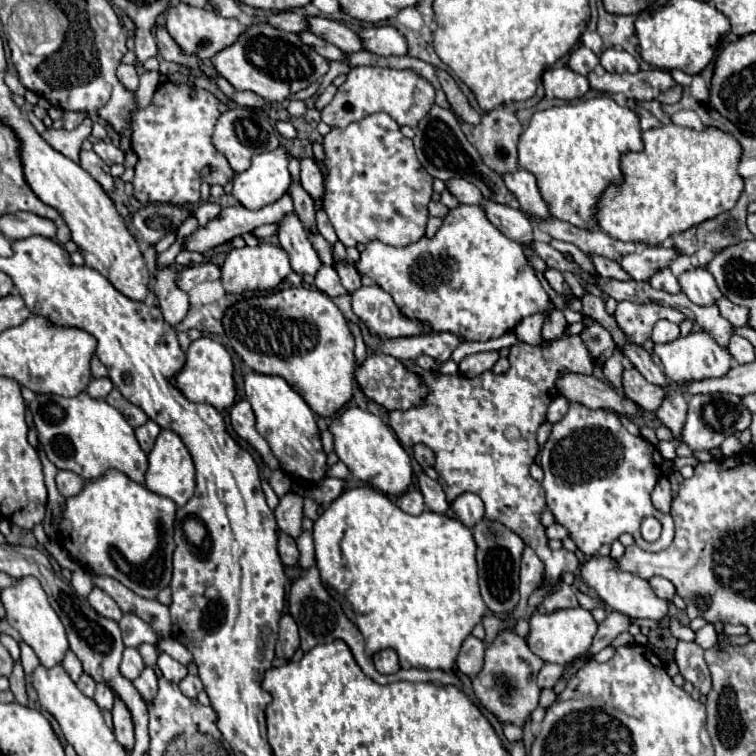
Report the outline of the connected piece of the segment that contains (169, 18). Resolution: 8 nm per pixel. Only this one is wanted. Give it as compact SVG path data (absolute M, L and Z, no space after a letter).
M180 3L178 7L170 7L166 11L166 29L174 37L174 41L184 49L184 53L198 55L200 59L212 59L224 47L230 47L232 43L236 43L236 39L248 27L242 25L238 19L224 19L224 17L220 17L214 11L198 9L198 7Z

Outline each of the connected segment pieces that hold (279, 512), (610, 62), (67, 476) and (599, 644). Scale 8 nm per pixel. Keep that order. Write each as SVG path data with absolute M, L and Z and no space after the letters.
M286 493L278 507L274 509L274 515L276 515L276 523L278 523L278 529L282 529L284 533L288 533L290 537L298 537L302 533L302 503L304 499L296 493Z
M610 47L602 53L602 59L600 59L600 65L610 71L610 73L624 73L624 71L630 71L630 73L636 73L638 71L638 61L624 49L616 49L616 47Z
M58 471L56 487L62 493L62 497L72 497L84 487L84 479L72 471Z
M610 611L608 617L606 617L606 621L598 625L598 633L596 633L594 641L592 641L590 653L594 655L594 653L602 651L606 645L610 645L610 641L612 641L614 637L618 637L618 635L624 633L624 631L628 631L630 625L632 625L632 619L630 619L628 615L618 613L618 611Z

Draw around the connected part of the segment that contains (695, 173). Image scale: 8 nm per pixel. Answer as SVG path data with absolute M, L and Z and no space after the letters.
M674 123L656 127L642 133L644 149L640 153L624 153L620 159L622 183L608 185L596 203L596 223L604 233L620 241L634 241L646 245L662 245L670 235L682 233L706 219L712 219L728 209L732 209L744 191L744 181L738 175L738 161L742 149L738 141L716 129L706 127L704 131L694 131L688 127L678 127Z

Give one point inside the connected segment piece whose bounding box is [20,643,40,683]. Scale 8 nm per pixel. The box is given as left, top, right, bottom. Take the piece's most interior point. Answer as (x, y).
(29, 660)

